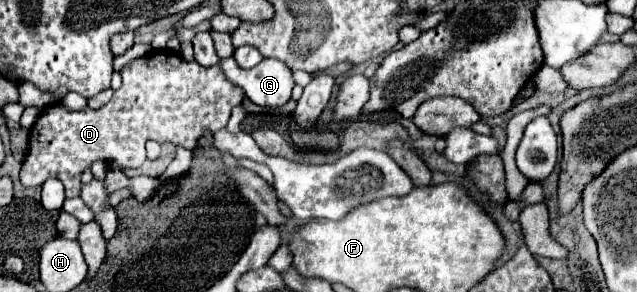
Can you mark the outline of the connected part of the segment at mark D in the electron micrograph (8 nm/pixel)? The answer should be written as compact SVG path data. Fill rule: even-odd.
M156 52L146 54L138 58L136 62L122 68L122 86L114 92L112 100L104 104L98 110L84 108L78 112L66 110L62 104L46 106L36 120L36 124L30 128L30 148L28 156L20 170L20 182L22 186L42 186L48 178L58 178L64 188L66 196L78 196L80 194L80 174L94 162L94 160L116 160L124 170L128 168L140 168L144 162L144 144L146 140L158 140L158 142L174 142L188 150L192 150L198 142L198 138L204 134L204 130L218 132L226 128L230 120L230 110L238 106L244 98L242 88L232 86L218 66L204 68L198 62L184 62L174 52Z

